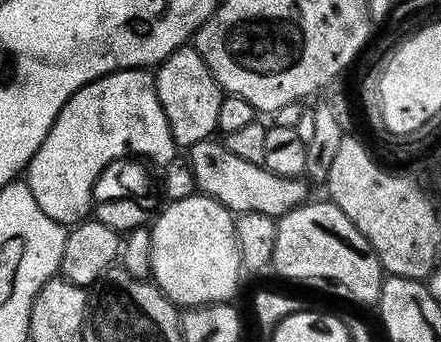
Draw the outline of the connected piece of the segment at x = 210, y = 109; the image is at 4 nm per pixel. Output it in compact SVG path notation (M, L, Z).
M193 44L181 45L158 62L154 86L160 107L164 107L175 146L189 147L201 141L209 141L215 136L224 91L218 86L212 71L208 71L208 63L204 63L202 56L194 50Z

